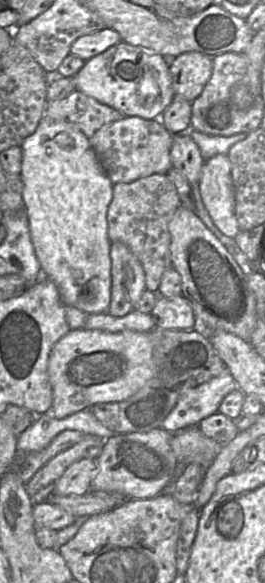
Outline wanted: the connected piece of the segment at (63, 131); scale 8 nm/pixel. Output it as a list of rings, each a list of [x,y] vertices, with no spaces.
[[[44,115],[35,132],[20,146],[23,200],[30,234],[41,268],[54,281],[65,305],[87,314],[106,313],[111,300],[111,257],[107,211],[113,197],[113,183],[103,169],[89,138],[73,123]]]

